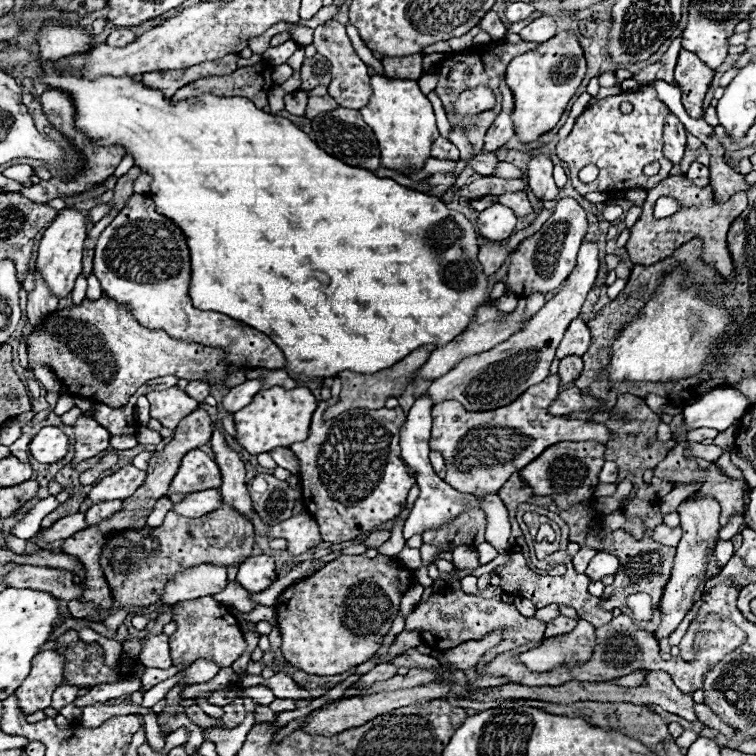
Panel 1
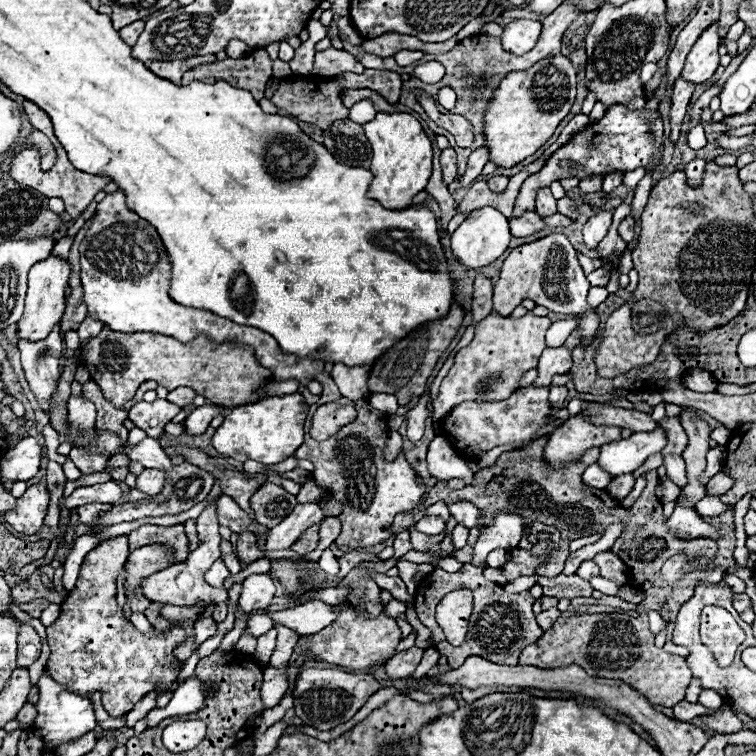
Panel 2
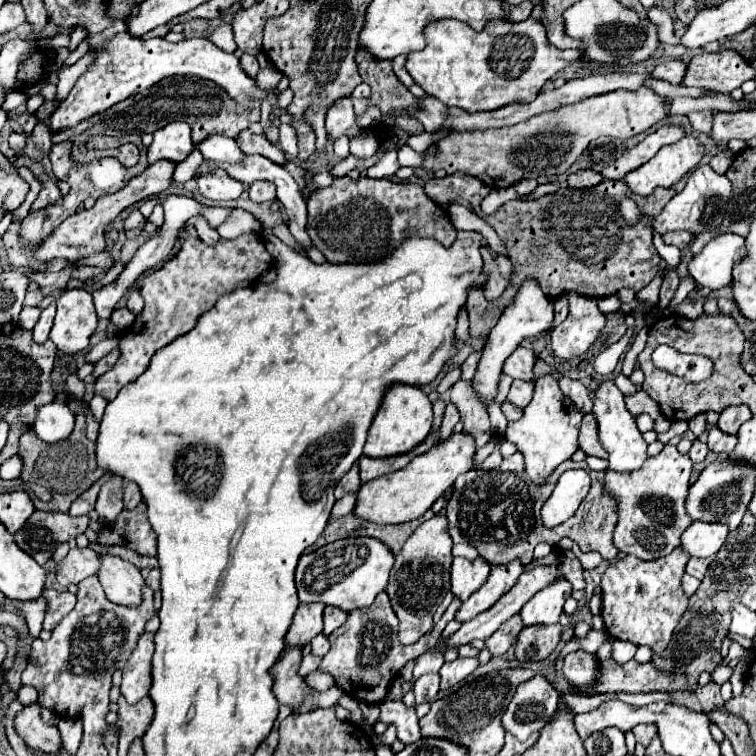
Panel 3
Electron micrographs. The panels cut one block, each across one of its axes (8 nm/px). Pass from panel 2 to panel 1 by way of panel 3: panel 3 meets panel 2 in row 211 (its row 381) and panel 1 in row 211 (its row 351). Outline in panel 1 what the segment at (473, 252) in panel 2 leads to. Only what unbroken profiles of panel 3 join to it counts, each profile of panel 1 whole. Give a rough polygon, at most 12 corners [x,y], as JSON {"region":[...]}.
{"region":[[494,206],[480,212],[482,238],[506,240],[514,232],[514,210]]}

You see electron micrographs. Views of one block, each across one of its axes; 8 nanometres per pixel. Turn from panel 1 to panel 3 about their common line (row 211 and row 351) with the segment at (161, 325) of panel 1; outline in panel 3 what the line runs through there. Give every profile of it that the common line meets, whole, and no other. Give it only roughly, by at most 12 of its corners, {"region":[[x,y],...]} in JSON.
{"region":[[260,236],[206,246],[144,276],[146,302],[94,390],[114,400],[156,350],[220,296],[252,286],[272,256]]}

